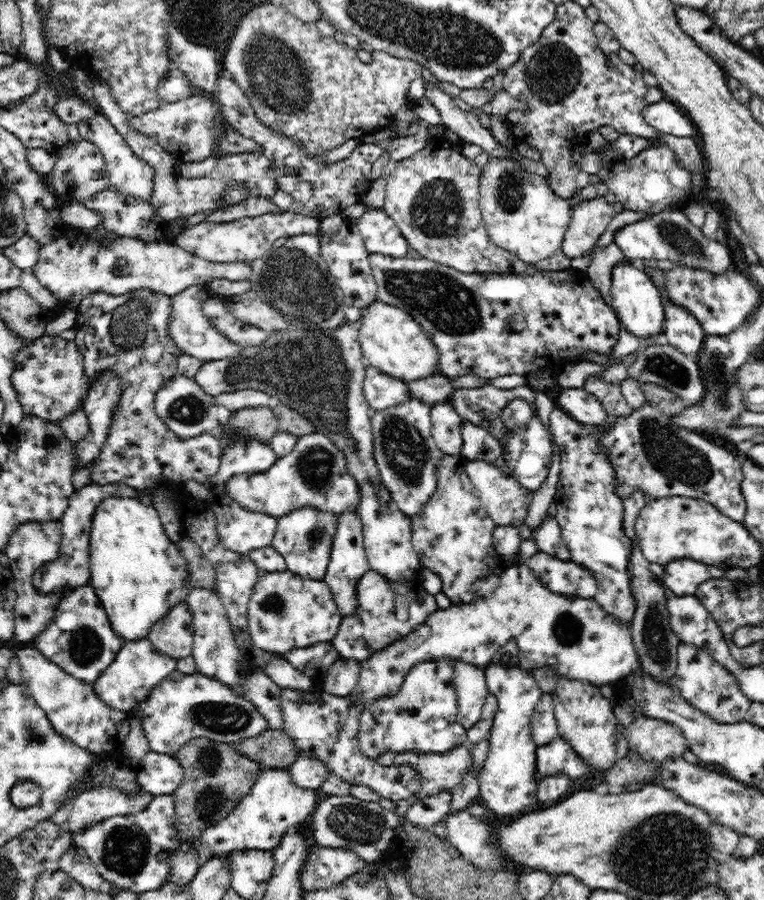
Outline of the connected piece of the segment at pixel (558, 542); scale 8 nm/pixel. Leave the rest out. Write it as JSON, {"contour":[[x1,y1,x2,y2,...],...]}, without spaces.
{"contour":[[548,515,545,518,546,522,533,527,532,539,536,541,538,551,560,561,570,561,571,555,562,542,558,521]]}

